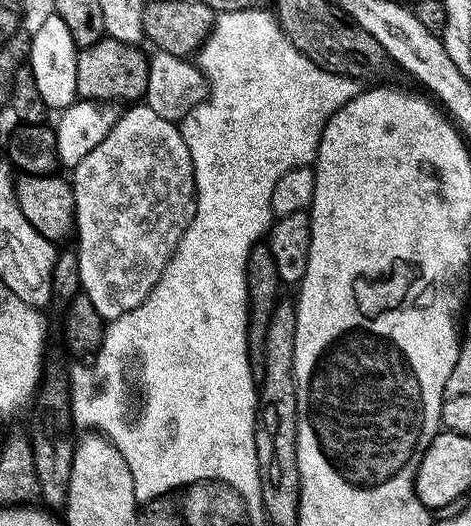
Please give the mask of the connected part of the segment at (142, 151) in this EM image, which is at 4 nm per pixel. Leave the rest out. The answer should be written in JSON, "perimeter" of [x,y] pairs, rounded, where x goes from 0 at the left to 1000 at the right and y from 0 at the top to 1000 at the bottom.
{"perimeter":[[[308,198],[261,207],[221,266],[166,316],[155,317],[157,430],[166,452],[166,517],[172,557],[195,570],[219,608],[253,605],[306,570],[331,548],[352,504],[378,475],[391,441],[412,416],[420,373],[412,352],[408,297],[384,245],[323,213]]]}

